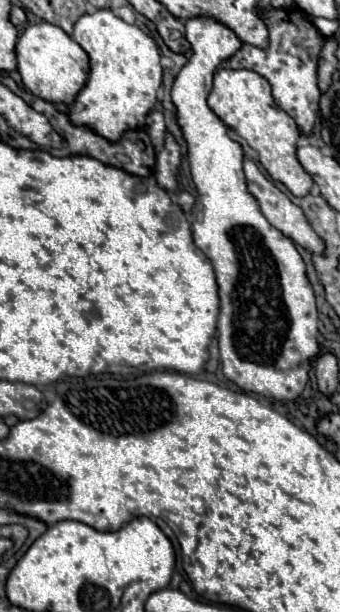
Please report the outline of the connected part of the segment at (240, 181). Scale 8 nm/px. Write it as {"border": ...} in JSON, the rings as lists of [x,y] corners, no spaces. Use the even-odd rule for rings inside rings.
{"border":[[[214,17],[188,19],[186,39],[192,45],[192,59],[176,75],[172,101],[188,143],[188,161],[198,191],[190,213],[192,237],[196,247],[212,261],[220,293],[218,343],[222,371],[244,391],[290,401],[302,393],[310,363],[318,355],[314,291],[292,239],[266,221],[256,199],[246,191],[240,143],[228,137],[226,125],[206,103],[216,69],[242,47],[242,41]]]}

